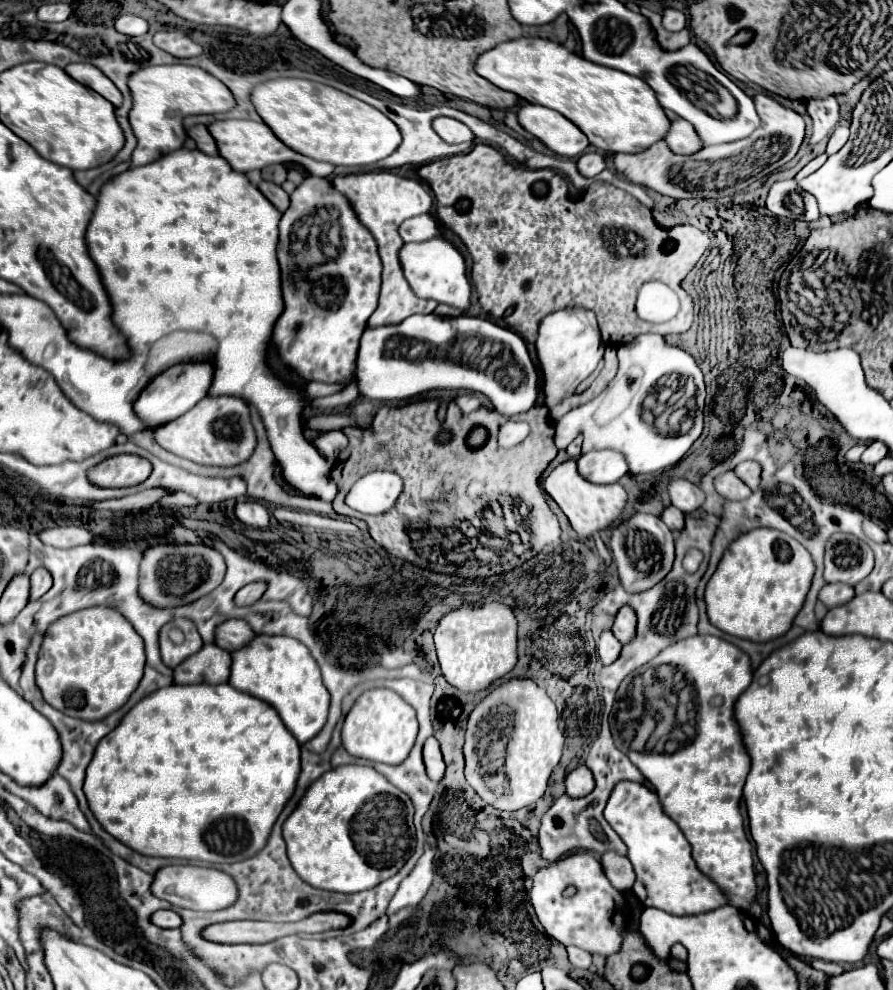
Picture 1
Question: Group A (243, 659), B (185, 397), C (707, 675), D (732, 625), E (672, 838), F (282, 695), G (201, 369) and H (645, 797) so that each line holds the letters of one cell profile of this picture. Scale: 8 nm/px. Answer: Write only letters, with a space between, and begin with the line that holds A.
A F
B G
C
D
E H

